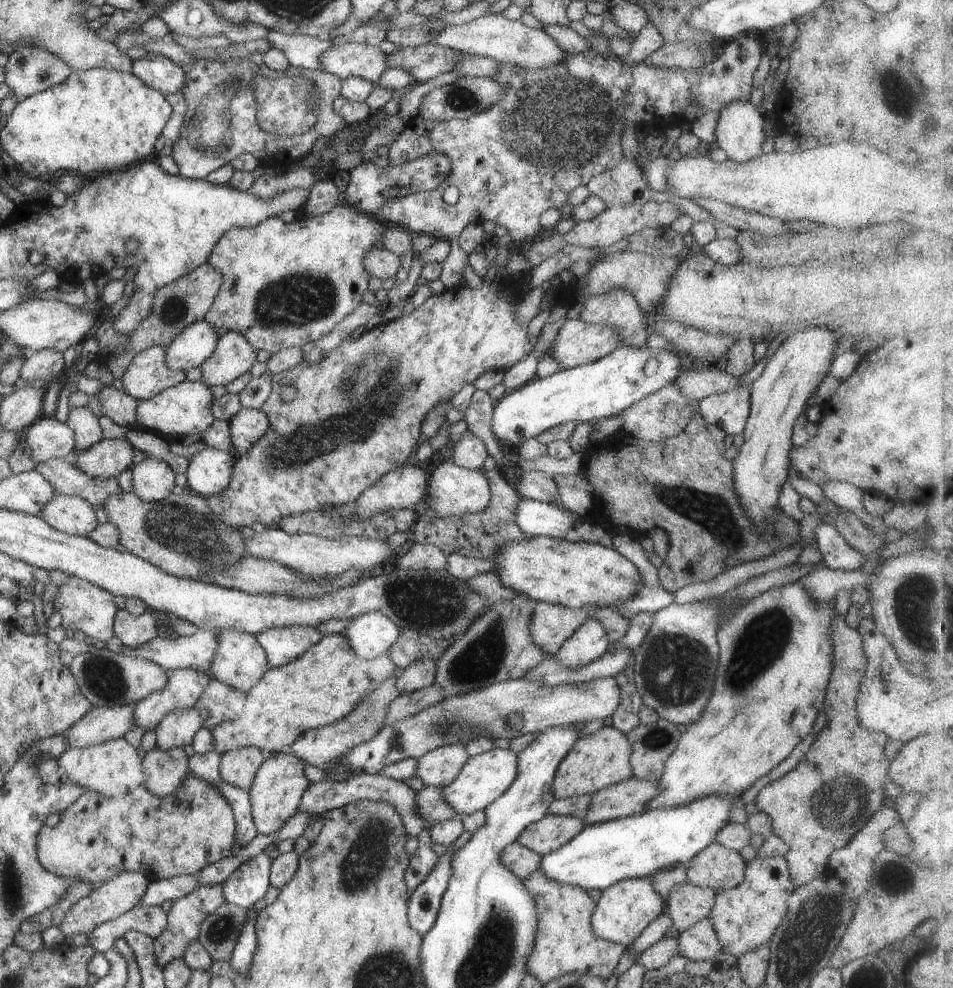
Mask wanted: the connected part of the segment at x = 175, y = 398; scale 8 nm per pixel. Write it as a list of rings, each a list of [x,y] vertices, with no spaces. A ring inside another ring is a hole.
[[[201,380],[182,381],[164,389],[148,400],[139,400],[136,406],[137,424],[142,429],[156,431],[167,439],[181,438],[184,435],[200,435],[215,419],[211,411],[212,390]]]

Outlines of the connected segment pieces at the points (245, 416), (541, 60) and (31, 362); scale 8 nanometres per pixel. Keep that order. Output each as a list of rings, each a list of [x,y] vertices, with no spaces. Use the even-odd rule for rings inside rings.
[[[242,407],[230,420],[232,451],[238,454],[248,452],[253,444],[270,429],[268,417],[260,409]]]
[[[500,13],[481,16],[461,25],[448,25],[430,43],[460,53],[490,57],[496,63],[510,63],[532,70],[549,67],[566,56],[556,41],[542,29],[528,27],[520,20],[508,20]]]
[[[40,349],[30,352],[26,357],[21,369],[22,380],[29,383],[32,380],[52,380],[59,379],[60,372],[66,370],[64,357],[60,351],[54,349]]]

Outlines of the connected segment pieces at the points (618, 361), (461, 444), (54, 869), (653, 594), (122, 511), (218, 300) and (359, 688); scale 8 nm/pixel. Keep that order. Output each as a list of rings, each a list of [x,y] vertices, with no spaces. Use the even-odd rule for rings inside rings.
[[[620,344],[610,354],[599,358],[596,362],[580,365],[573,369],[562,369],[544,378],[537,377],[519,389],[514,389],[511,394],[505,393],[495,403],[491,430],[496,439],[508,440],[516,448],[528,439],[534,439],[547,428],[560,423],[568,421],[595,423],[617,415],[645,396],[660,390],[663,386],[674,383],[680,371],[680,357],[678,352],[672,348],[652,349],[646,345],[633,347]]]
[[[464,431],[453,444],[453,461],[461,467],[480,471],[483,470],[484,460],[489,455],[487,446],[473,432]]]
[[[190,772],[184,777],[184,780],[181,780],[180,786],[176,789],[175,793],[163,797],[154,796],[144,784],[137,786],[135,789],[132,789],[132,792],[127,792],[121,797],[107,797],[99,792],[85,790],[76,802],[73,802],[65,812],[60,814],[60,821],[54,827],[42,826],[42,830],[38,834],[39,861],[51,873],[68,877],[72,880],[89,881],[95,887],[108,879],[113,879],[118,873],[122,873],[123,870],[143,874],[148,880],[169,879],[178,875],[196,875],[205,866],[221,858],[235,855],[243,848],[236,842],[236,819],[233,809],[226,798],[224,798],[224,795],[215,786],[202,780],[199,776],[190,774]]]
[[[641,586],[631,599],[622,601],[616,606],[616,610],[630,621],[640,612],[649,612],[653,615],[670,603],[674,603],[673,593],[662,589],[661,586]]]
[[[120,491],[108,495],[102,506],[107,512],[108,522],[115,524],[120,531],[119,544],[126,551],[169,575],[199,580],[212,567],[223,569],[246,557],[245,540],[239,528],[218,519],[205,499],[190,492],[182,496],[170,493],[159,503],[149,503],[140,500],[134,491]]]
[[[336,205],[330,212],[323,213],[315,218],[302,217],[302,224],[298,222],[298,217],[291,223],[284,223],[278,216],[270,217],[268,220],[261,222],[255,227],[241,229],[238,227],[227,230],[210,253],[207,262],[213,267],[221,270],[223,281],[220,285],[218,294],[206,314],[206,322],[209,322],[216,331],[216,334],[221,337],[228,331],[236,331],[245,336],[245,339],[252,345],[252,348],[257,351],[268,351],[270,354],[278,352],[284,347],[301,347],[307,342],[315,342],[322,338],[327,332],[330,332],[336,324],[338,324],[345,316],[348,316],[355,308],[358,308],[363,302],[363,296],[368,290],[368,281],[371,276],[363,267],[363,258],[367,252],[374,247],[374,240],[386,230],[382,224],[378,222],[372,215],[367,215],[358,212],[352,205]]]
[[[340,633],[326,634],[315,645],[288,664],[270,667],[264,676],[256,681],[256,684],[244,696],[241,715],[212,728],[213,748],[221,755],[244,747],[259,748],[266,755],[280,753],[284,748],[294,744],[299,736],[309,728],[317,729],[346,716],[359,700],[371,693],[390,675],[399,672],[400,670],[391,661],[391,656],[388,656],[388,653],[384,652],[373,659],[360,658],[349,648],[344,635]]]

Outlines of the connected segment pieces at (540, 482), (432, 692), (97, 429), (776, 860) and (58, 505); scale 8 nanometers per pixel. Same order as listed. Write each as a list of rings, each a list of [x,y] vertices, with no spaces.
[[[542,471],[522,473],[516,488],[521,498],[534,499],[545,503],[552,503],[559,496],[559,488],[553,481],[553,476]]]
[[[436,684],[411,693],[402,693],[390,703],[383,726],[414,716],[417,712],[439,703],[444,698],[444,693]]]
[[[72,407],[66,424],[73,428],[75,435],[74,449],[67,459],[75,461],[75,456],[84,449],[90,448],[96,441],[102,440],[102,428],[98,417],[88,407]]]
[[[755,857],[745,863],[745,877],[739,885],[716,891],[709,917],[718,935],[721,952],[740,956],[768,943],[788,910],[788,897],[796,890],[790,880],[786,857]]]
[[[54,495],[42,507],[41,516],[52,528],[81,537],[99,525],[96,508],[78,495]]]

